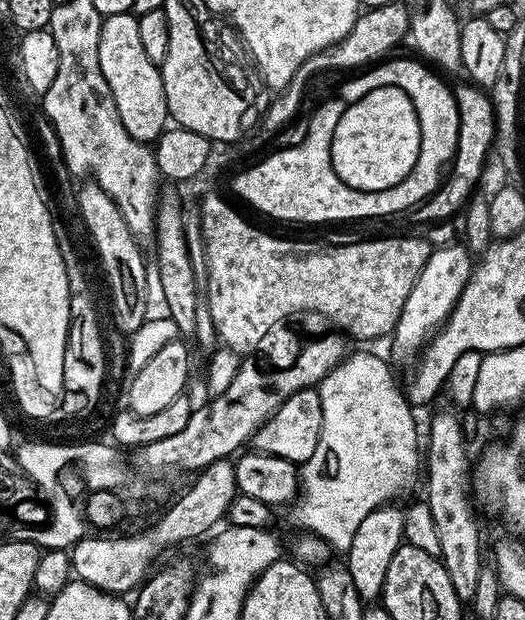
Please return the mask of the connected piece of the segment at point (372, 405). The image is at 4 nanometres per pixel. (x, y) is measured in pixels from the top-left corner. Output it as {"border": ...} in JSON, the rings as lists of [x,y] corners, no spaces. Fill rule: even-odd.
{"border":[[[352,351],[347,359],[317,386],[321,398],[321,434],[313,458],[301,465],[301,487],[289,511],[299,530],[319,536],[336,553],[345,554],[357,534],[357,526],[369,518],[373,510],[384,507],[421,468],[421,432],[415,429],[412,405],[402,391],[395,389],[391,368],[371,352]]]}

